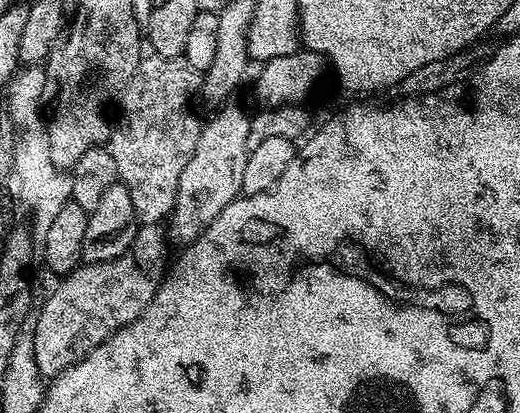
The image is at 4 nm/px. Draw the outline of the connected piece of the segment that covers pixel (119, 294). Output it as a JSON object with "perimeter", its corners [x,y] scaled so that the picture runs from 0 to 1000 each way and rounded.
{"perimeter":[[[275,542],[262,554],[256,591],[240,610],[233,610],[225,630],[154,639],[137,661],[112,676],[106,705],[85,726],[83,743],[75,751],[75,772],[63,787],[67,869],[85,918],[96,920],[117,898],[131,896],[163,867],[173,847],[187,843],[204,818],[217,814],[233,792],[246,789],[256,775],[263,775],[263,765],[271,765],[271,755],[279,755],[323,651],[321,596],[325,598],[325,576],[312,545]]]}

